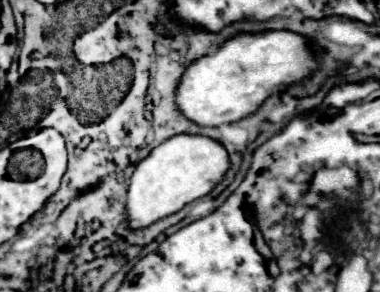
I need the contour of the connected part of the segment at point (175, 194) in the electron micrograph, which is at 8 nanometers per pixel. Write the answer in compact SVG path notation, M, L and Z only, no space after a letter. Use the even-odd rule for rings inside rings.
M174 135L158 145L146 159L136 165L128 189L128 221L132 229L146 227L162 217L180 211L184 205L208 195L230 169L226 147L204 135Z

